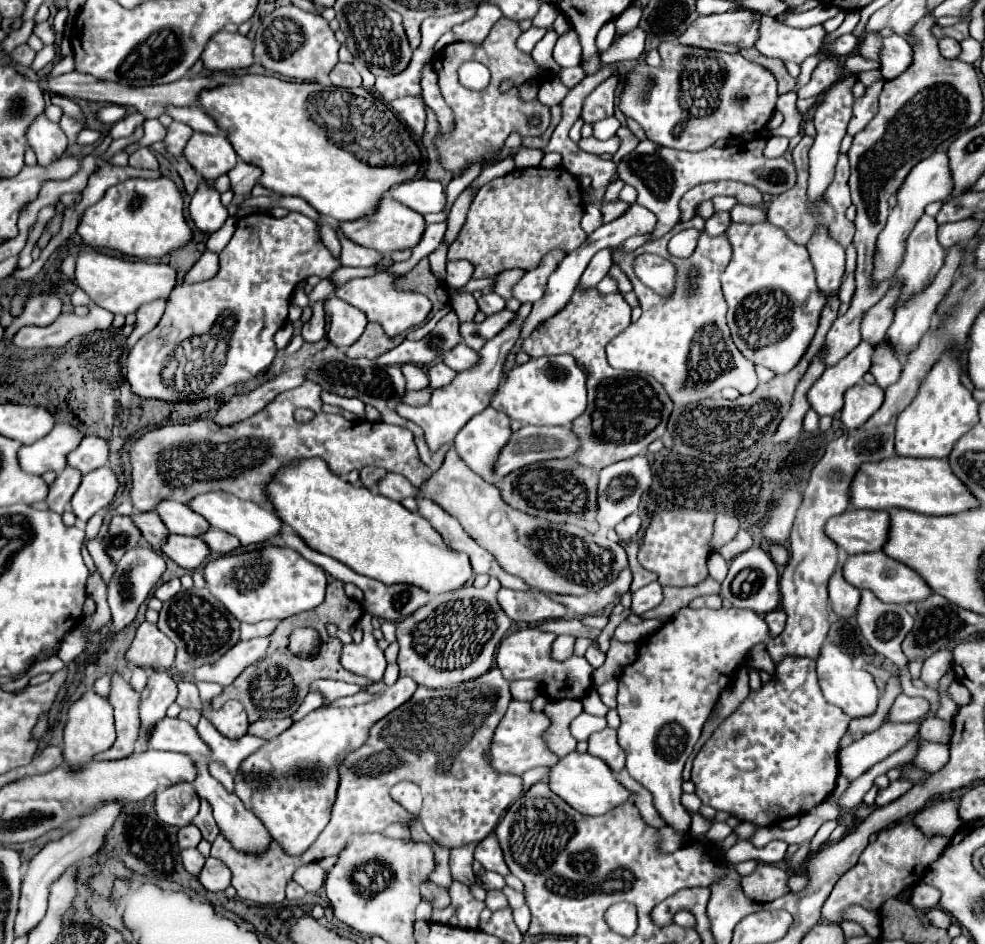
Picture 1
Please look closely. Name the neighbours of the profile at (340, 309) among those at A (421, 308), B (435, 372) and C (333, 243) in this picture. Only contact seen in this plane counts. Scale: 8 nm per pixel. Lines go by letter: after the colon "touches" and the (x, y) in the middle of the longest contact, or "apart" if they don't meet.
A: touches (352, 306)
B: apart
C: apart

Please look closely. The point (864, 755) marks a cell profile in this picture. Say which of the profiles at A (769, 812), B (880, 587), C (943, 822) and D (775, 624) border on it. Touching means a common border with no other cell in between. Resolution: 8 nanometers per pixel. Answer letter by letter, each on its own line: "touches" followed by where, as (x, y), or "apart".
A: touches (837, 763)
B: apart
C: apart
D: apart

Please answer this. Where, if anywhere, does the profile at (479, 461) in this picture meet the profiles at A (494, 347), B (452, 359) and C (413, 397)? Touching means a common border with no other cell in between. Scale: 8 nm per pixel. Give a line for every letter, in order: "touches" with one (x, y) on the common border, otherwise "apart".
A: touches (468, 421)
B: apart
C: apart

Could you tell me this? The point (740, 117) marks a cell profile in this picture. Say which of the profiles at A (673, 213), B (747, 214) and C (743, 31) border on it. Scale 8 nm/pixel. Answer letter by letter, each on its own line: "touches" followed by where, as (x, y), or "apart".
A: touches (677, 148)
B: apart
C: touches (706, 49)

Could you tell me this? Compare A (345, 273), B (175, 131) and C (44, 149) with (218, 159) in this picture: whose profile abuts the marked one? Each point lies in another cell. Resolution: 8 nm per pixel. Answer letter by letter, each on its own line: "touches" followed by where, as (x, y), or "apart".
A: apart
B: touches (186, 143)
C: apart

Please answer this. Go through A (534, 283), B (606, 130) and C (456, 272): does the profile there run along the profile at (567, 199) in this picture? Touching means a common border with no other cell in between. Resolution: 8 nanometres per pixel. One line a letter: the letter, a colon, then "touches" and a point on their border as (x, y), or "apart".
A: touches (545, 254)
B: apart
C: touches (467, 261)

